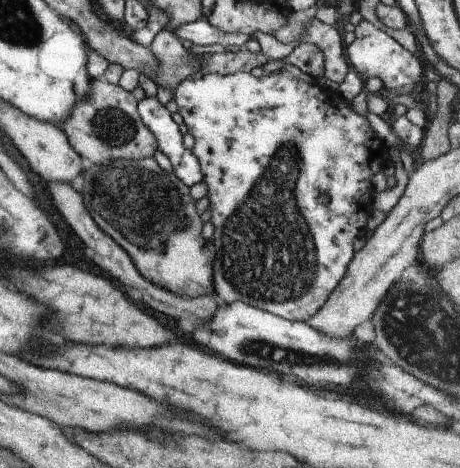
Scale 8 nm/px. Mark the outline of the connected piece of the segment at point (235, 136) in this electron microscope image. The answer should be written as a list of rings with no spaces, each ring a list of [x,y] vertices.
[[[284,70],[265,73],[261,77],[255,77],[251,73],[220,75],[195,71],[184,81],[181,81],[176,86],[175,91],[178,112],[183,117],[188,132],[195,138],[192,151],[199,161],[203,182],[208,188],[206,196],[210,204],[210,221],[214,226],[213,239],[211,240],[215,249],[215,266],[212,266],[214,292],[223,302],[243,300],[245,304],[259,306],[259,308],[281,318],[305,322],[324,305],[329,295],[345,276],[348,264],[356,253],[355,248],[353,248],[353,240],[357,237],[363,237],[367,231],[367,219],[373,211],[372,200],[376,192],[371,180],[379,172],[380,167],[384,166],[383,162],[387,160],[387,154],[381,154],[381,163],[378,165],[378,146],[383,146],[383,141],[379,140],[369,125],[369,121],[353,110],[350,101],[333,94],[326,87],[317,84],[316,81],[297,80]]]

